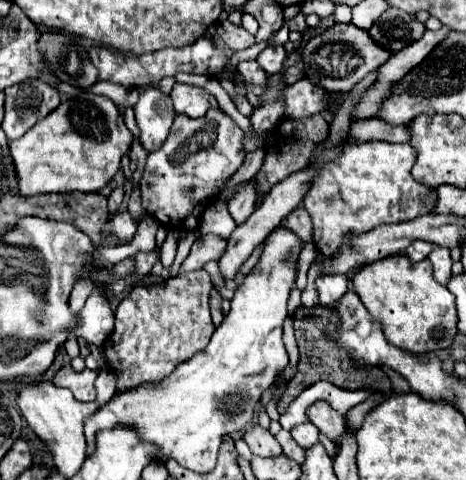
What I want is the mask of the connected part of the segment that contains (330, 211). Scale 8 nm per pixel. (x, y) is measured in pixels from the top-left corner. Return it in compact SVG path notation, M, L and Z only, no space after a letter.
M345 143L335 161L321 165L303 205L313 221L313 241L323 257L331 257L345 233L365 233L383 223L409 221L427 215L435 203L435 191L411 177L415 151L409 143Z

